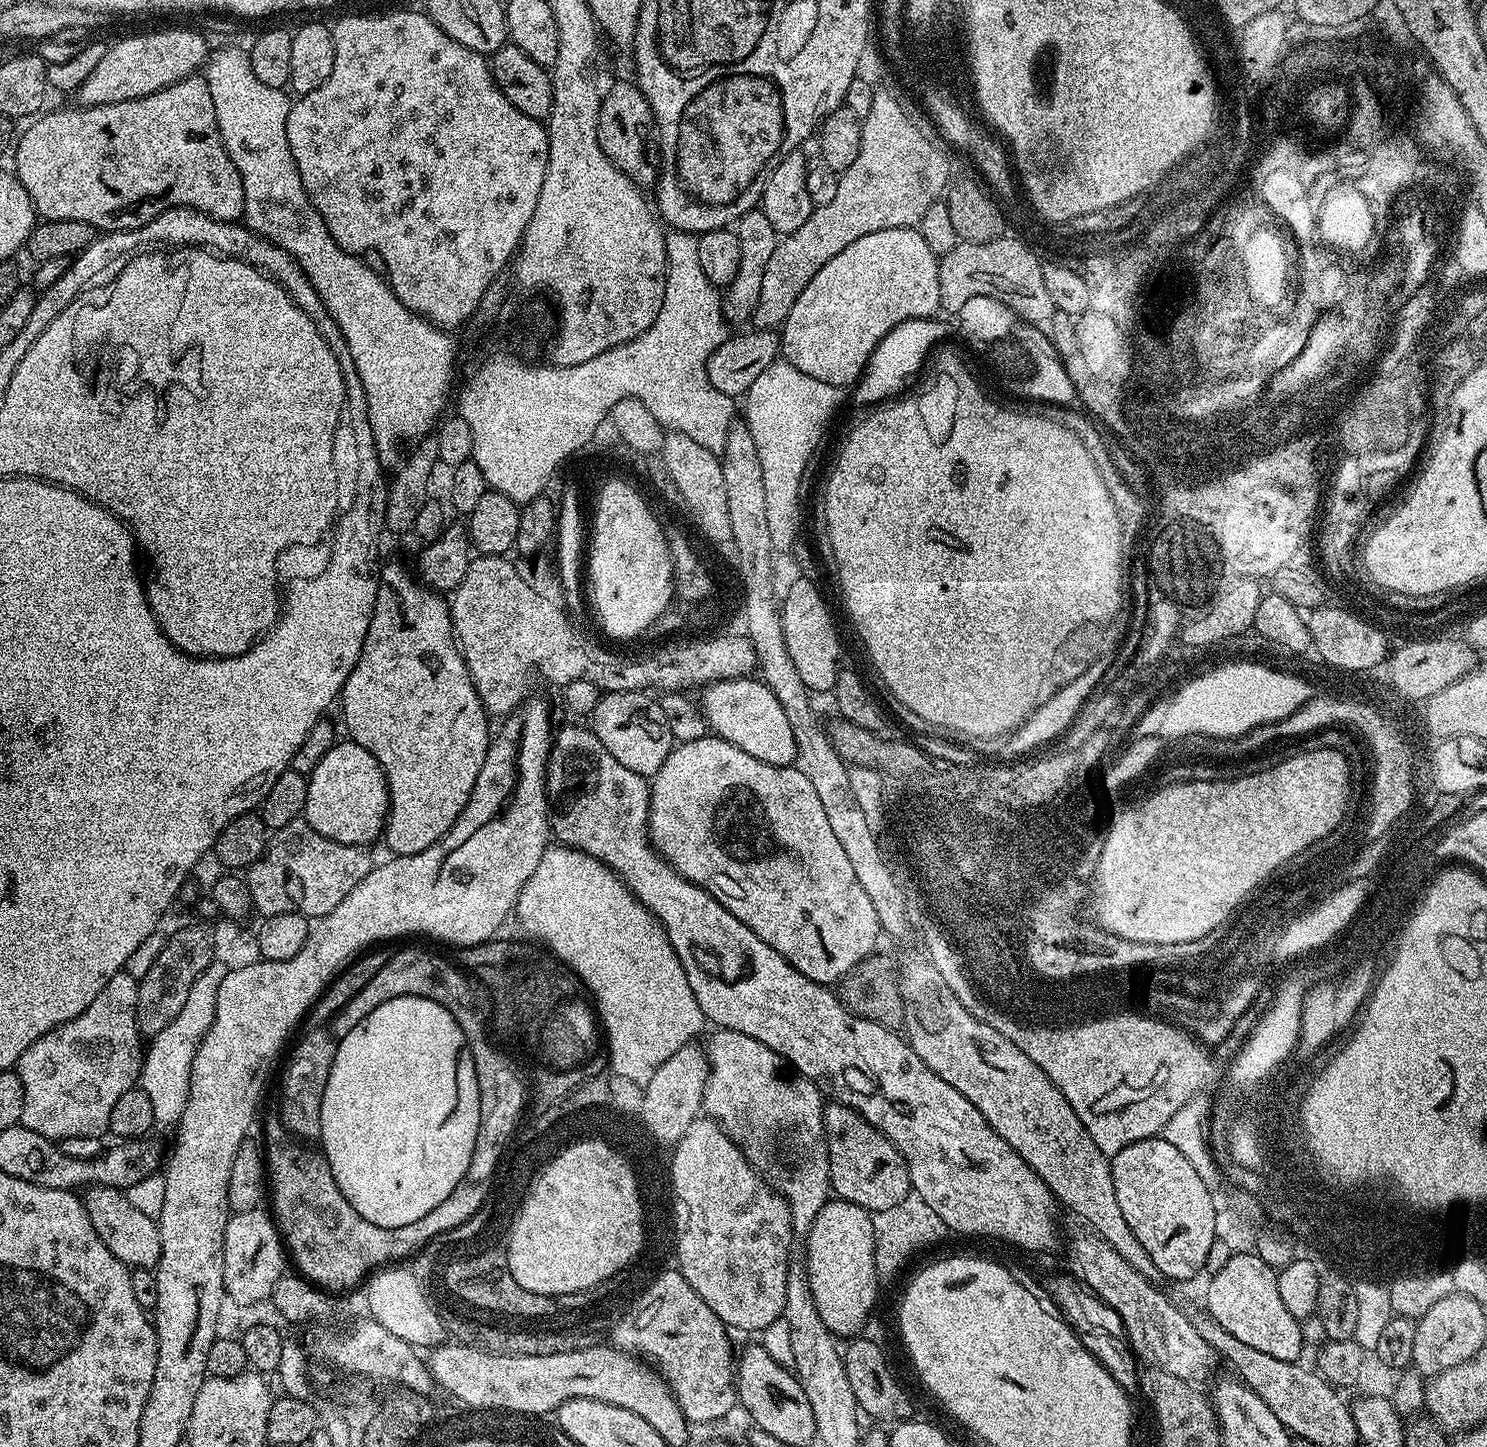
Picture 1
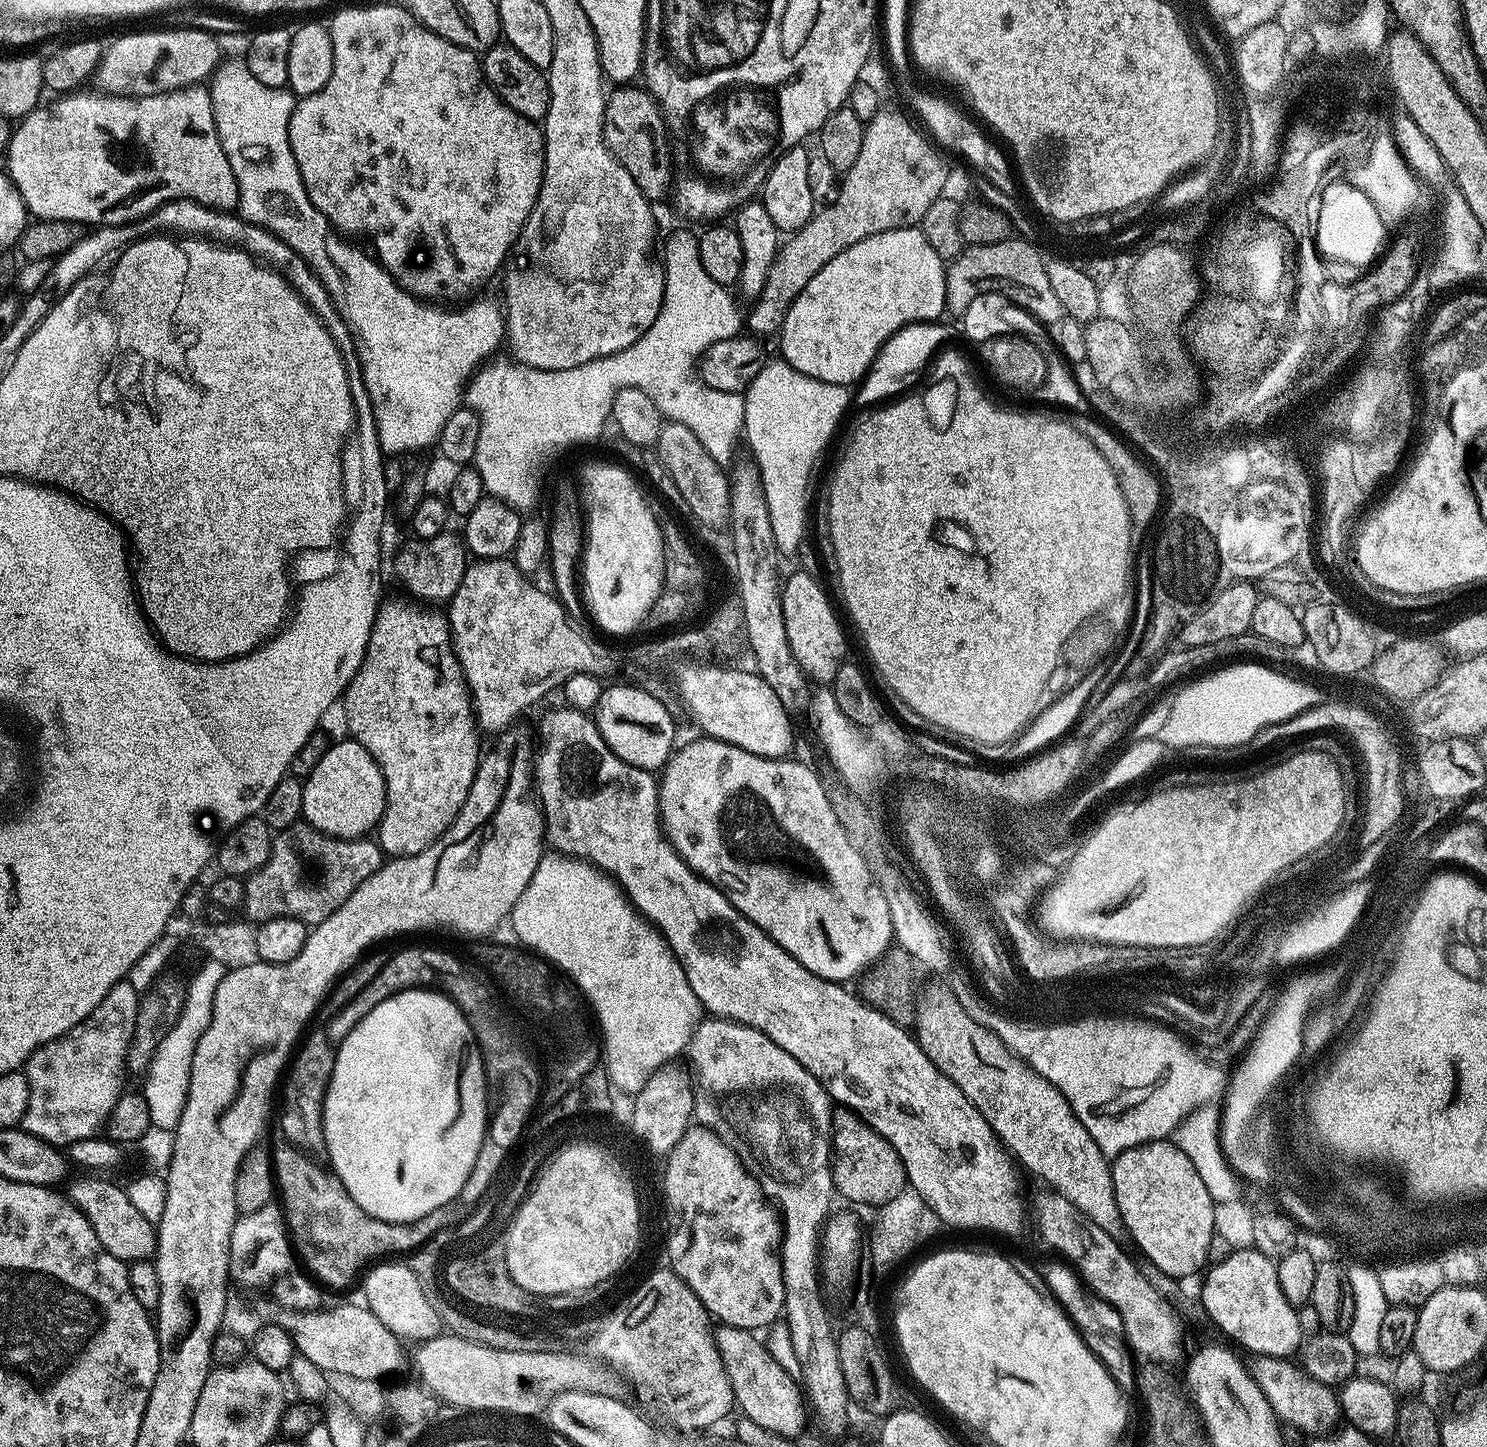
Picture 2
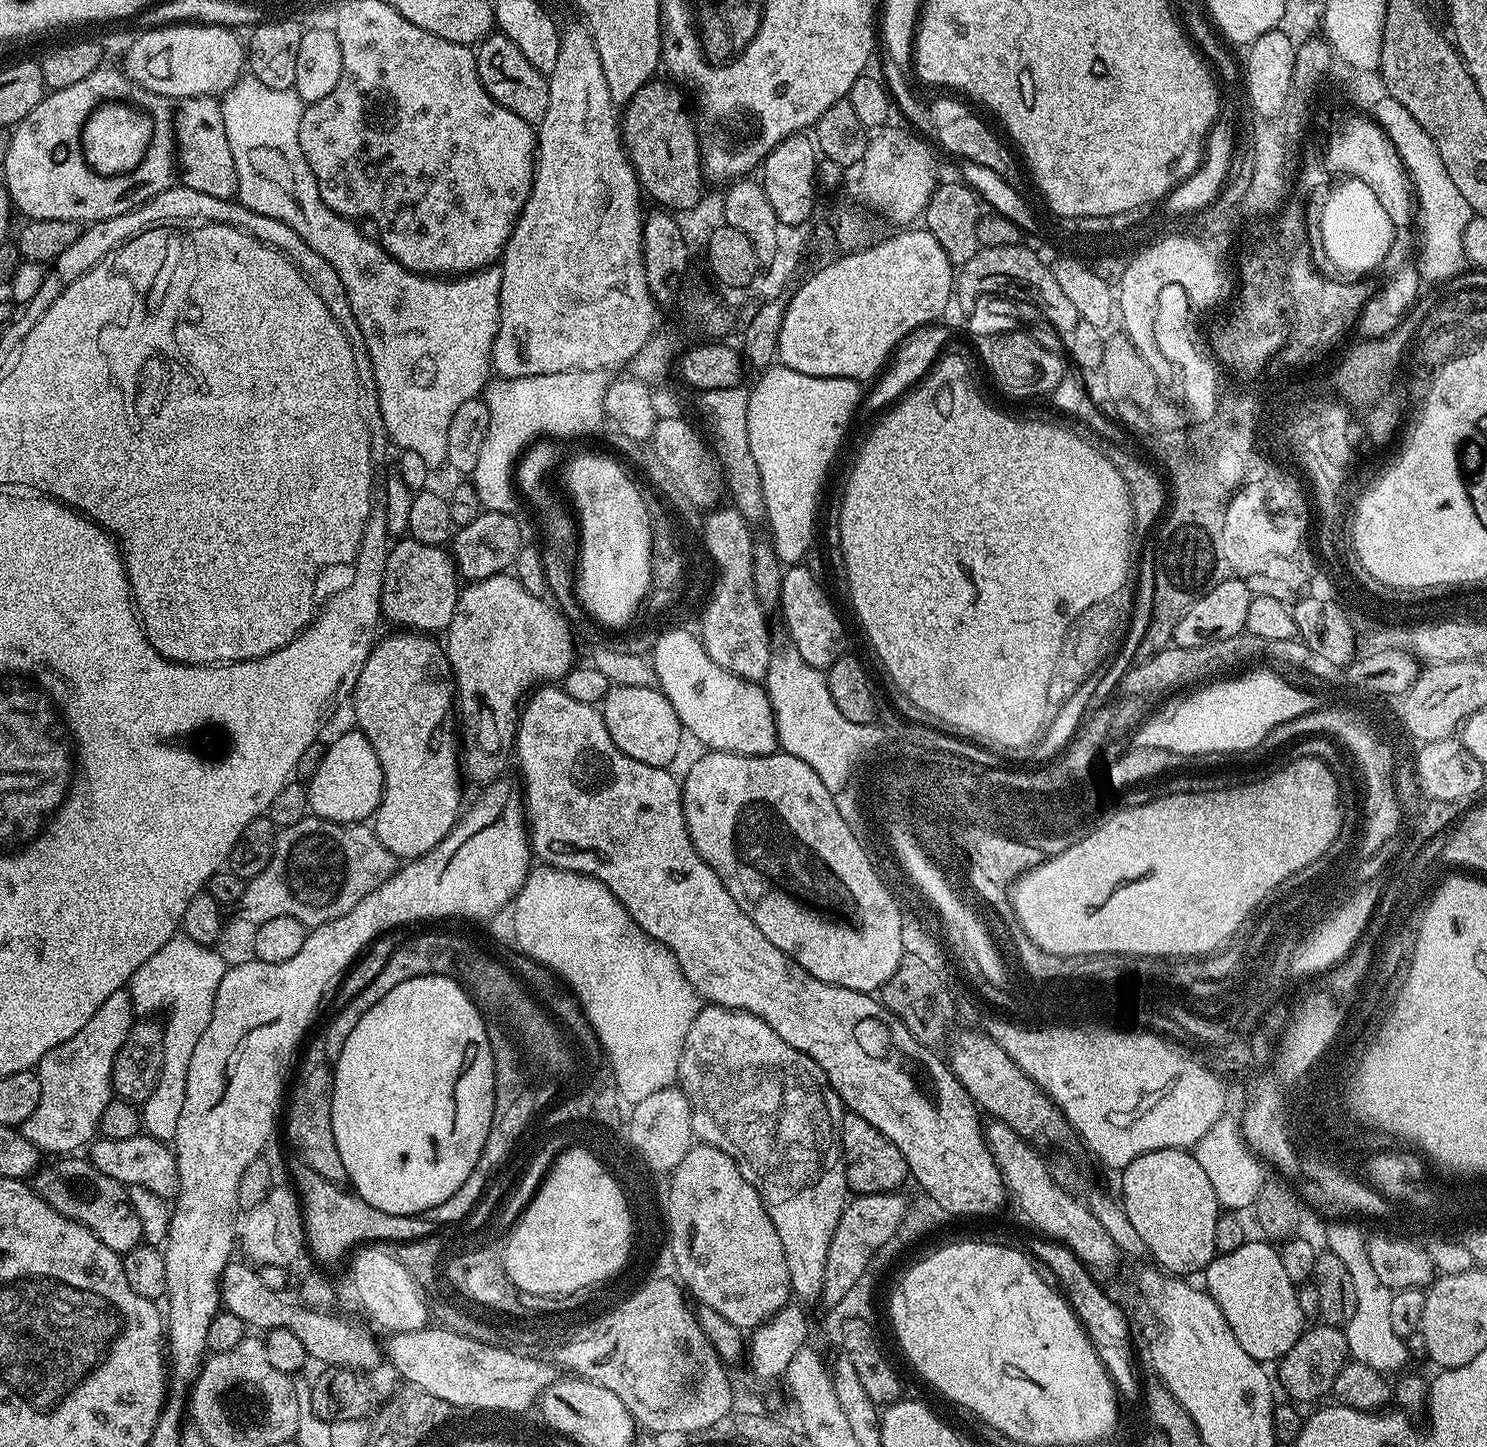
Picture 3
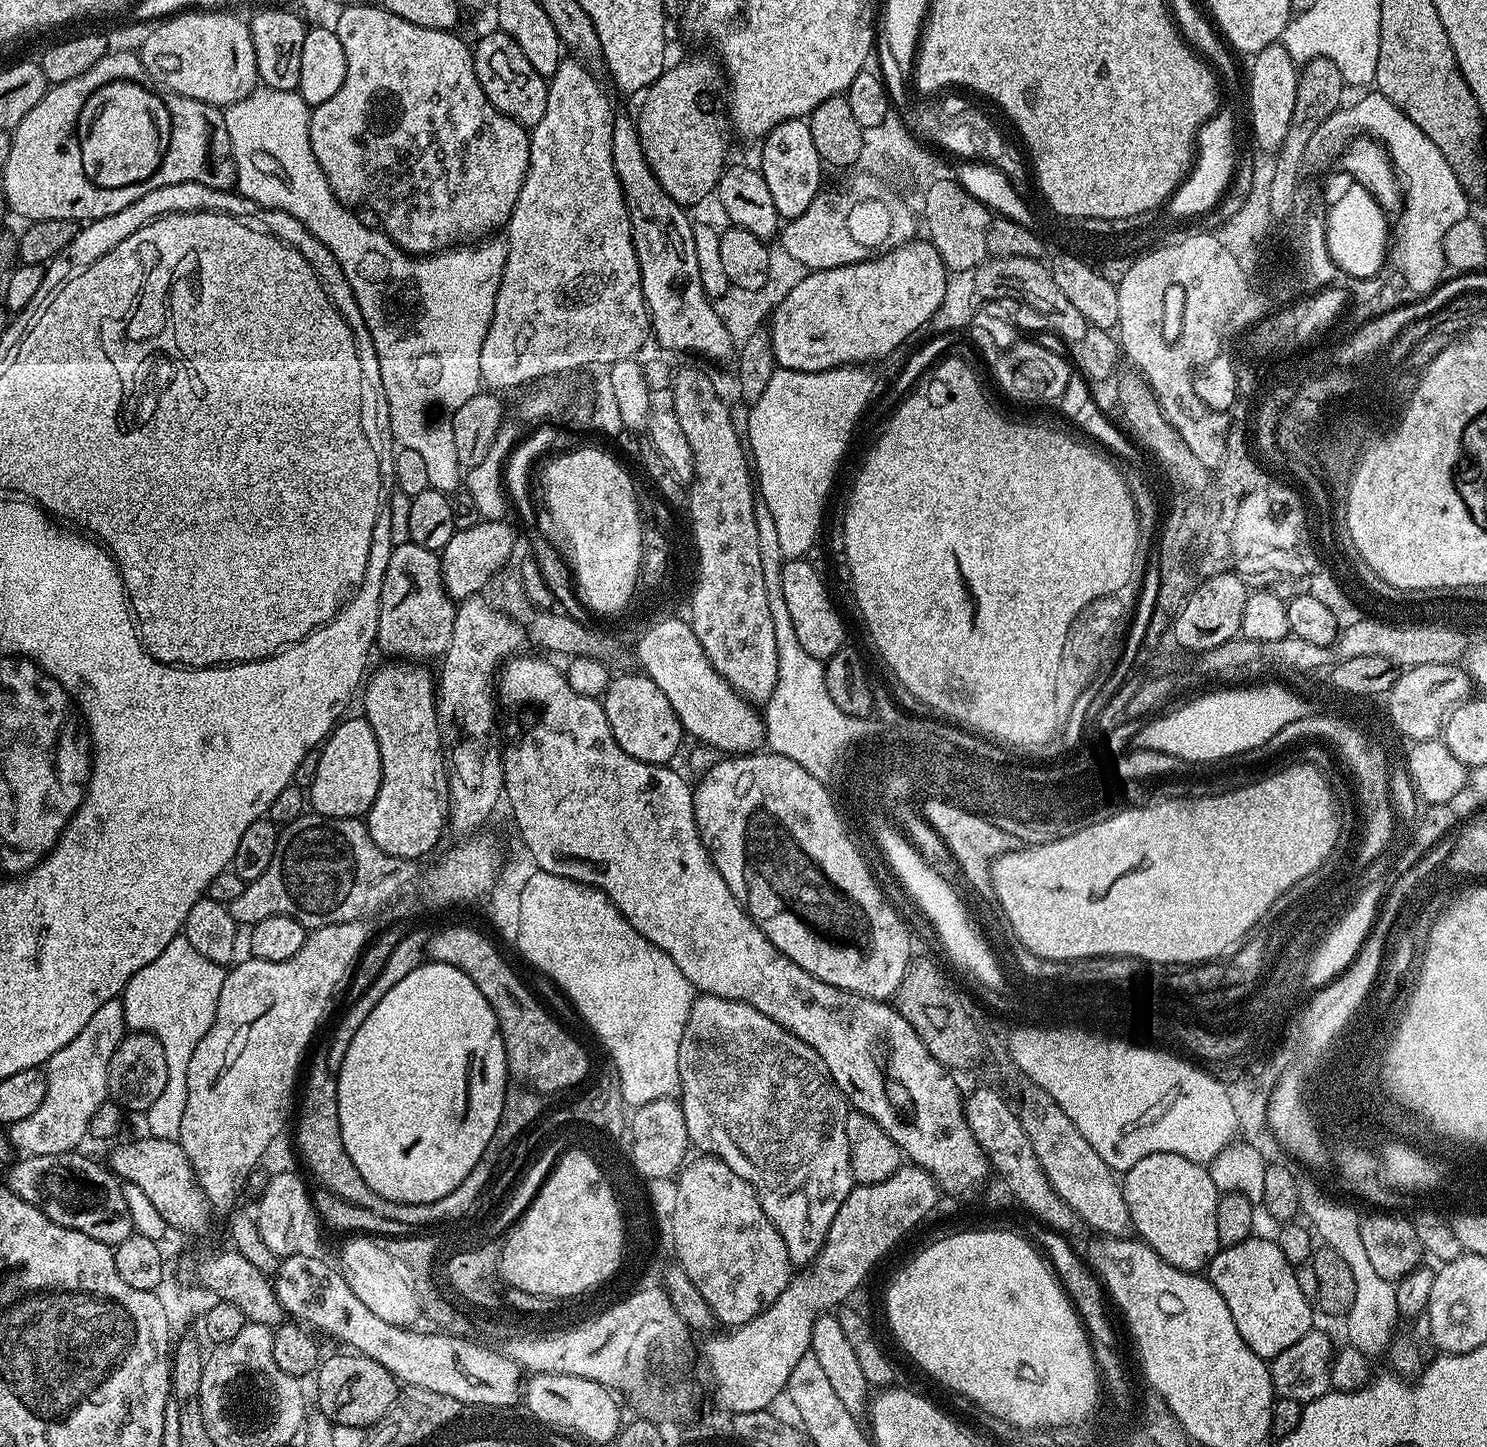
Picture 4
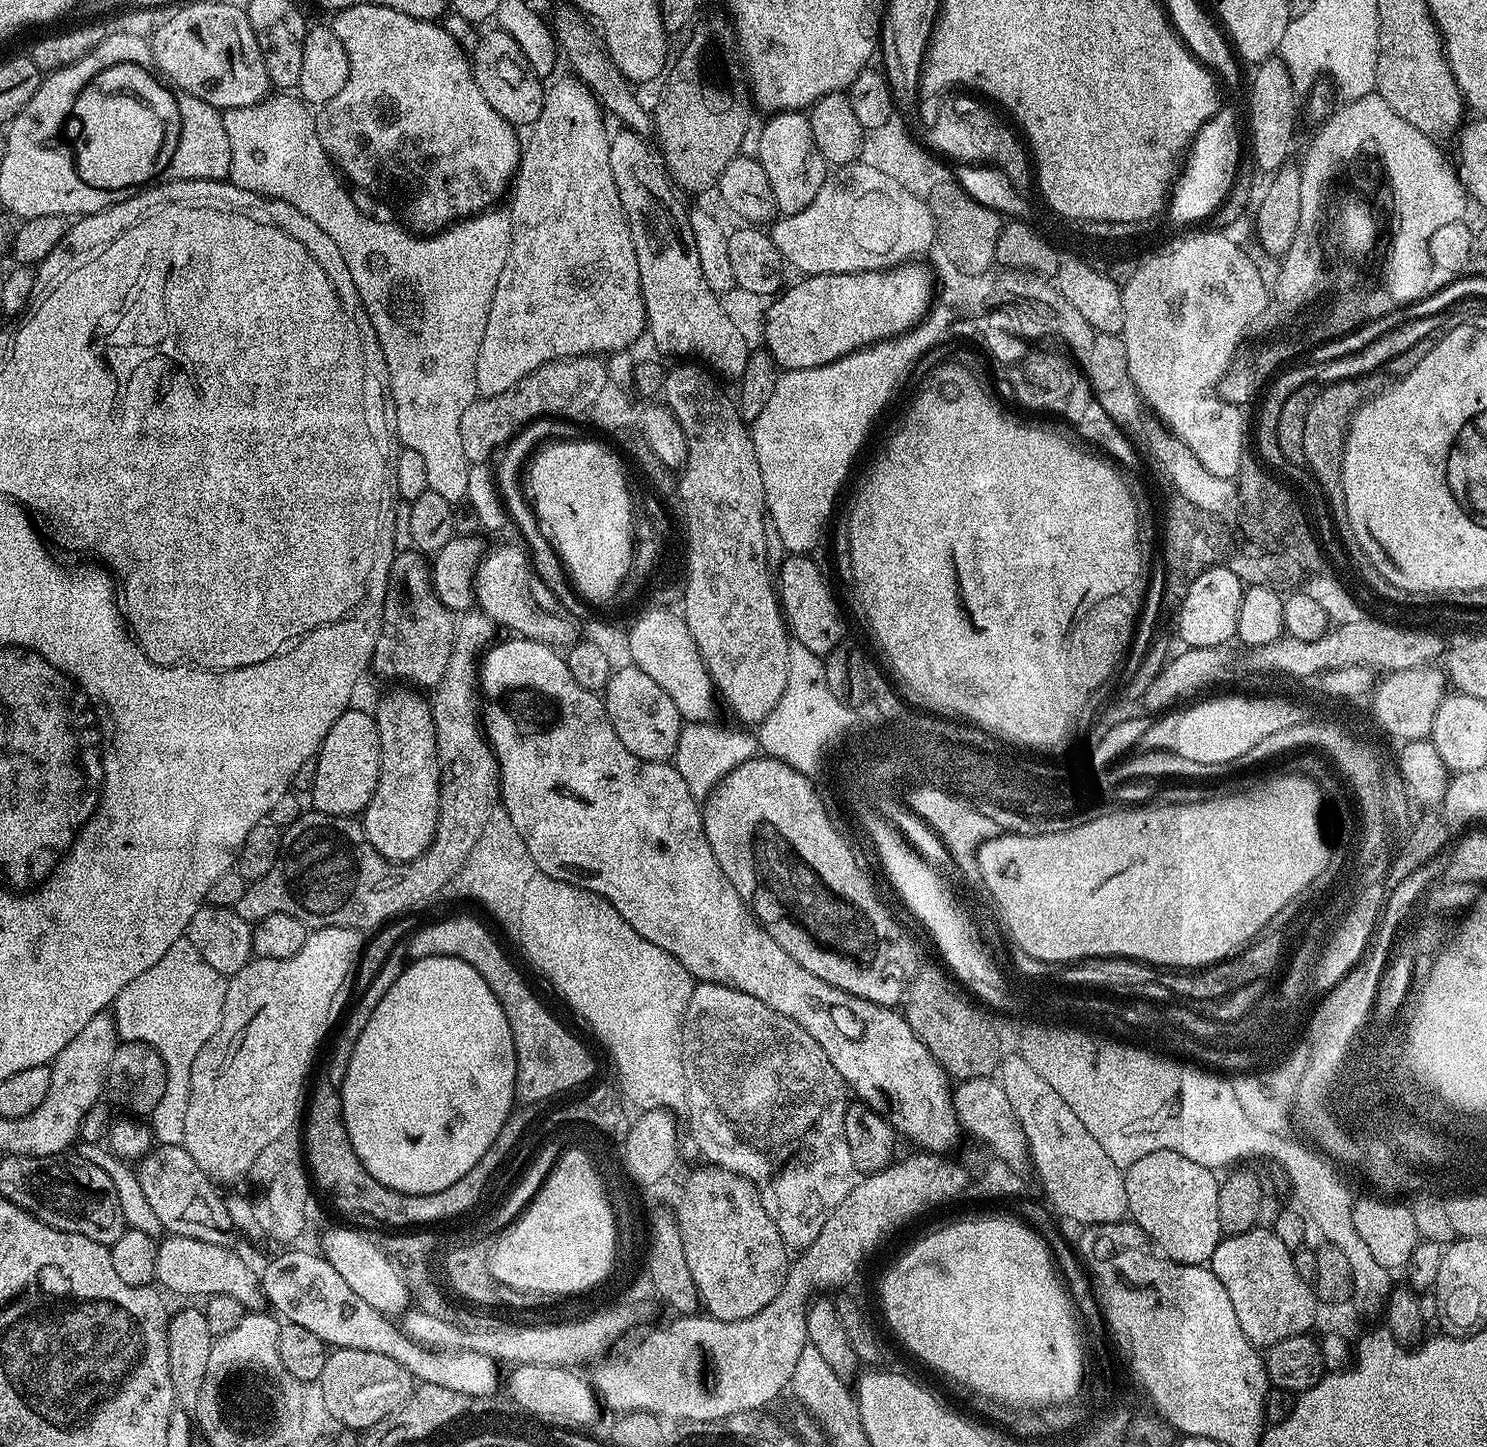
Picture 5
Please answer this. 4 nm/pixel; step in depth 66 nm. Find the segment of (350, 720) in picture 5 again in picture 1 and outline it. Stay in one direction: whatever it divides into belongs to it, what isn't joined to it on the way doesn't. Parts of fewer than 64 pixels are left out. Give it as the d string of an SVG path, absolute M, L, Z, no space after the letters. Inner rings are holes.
M351 742L336 743L326 758L314 766L307 783L302 816L318 834L334 842L361 846L381 839L388 819L388 782L370 750L362 750L362 746Z

